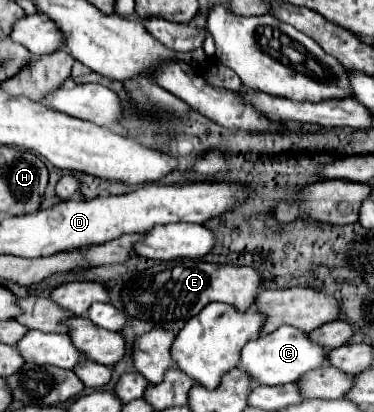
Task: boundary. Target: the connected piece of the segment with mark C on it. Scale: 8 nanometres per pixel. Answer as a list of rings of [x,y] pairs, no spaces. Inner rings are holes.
[[[283,325],[275,329],[269,335],[261,335],[259,339],[253,339],[243,347],[239,353],[239,369],[243,369],[255,385],[283,385],[283,383],[295,383],[303,373],[317,369],[325,363],[323,347],[313,343],[307,333]]]

